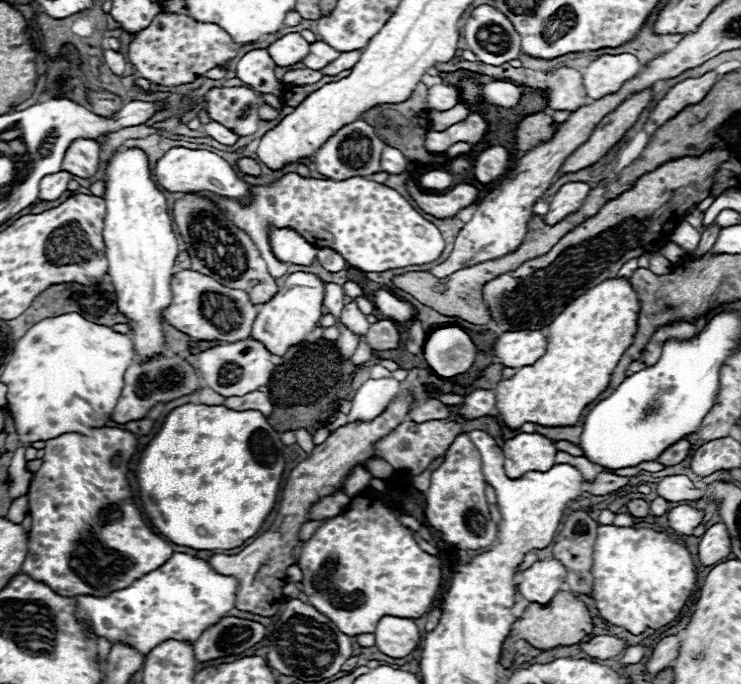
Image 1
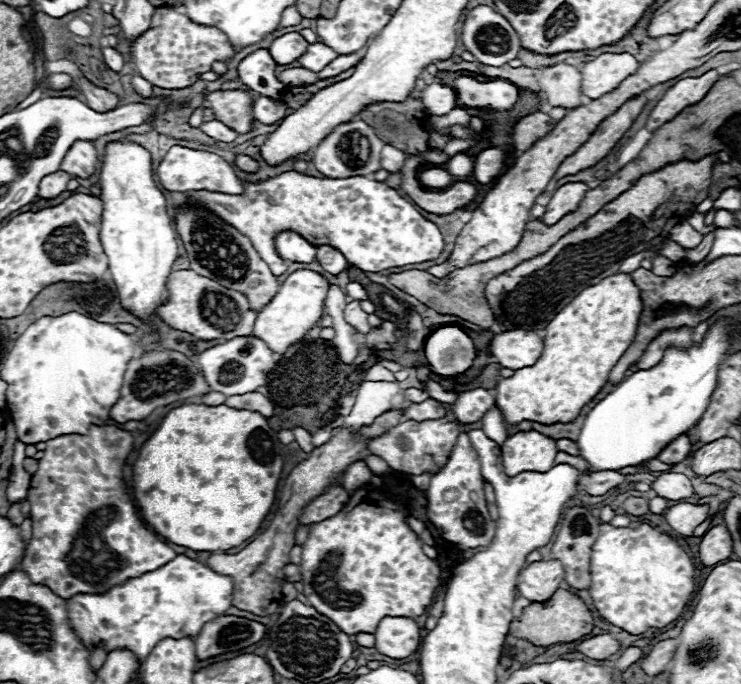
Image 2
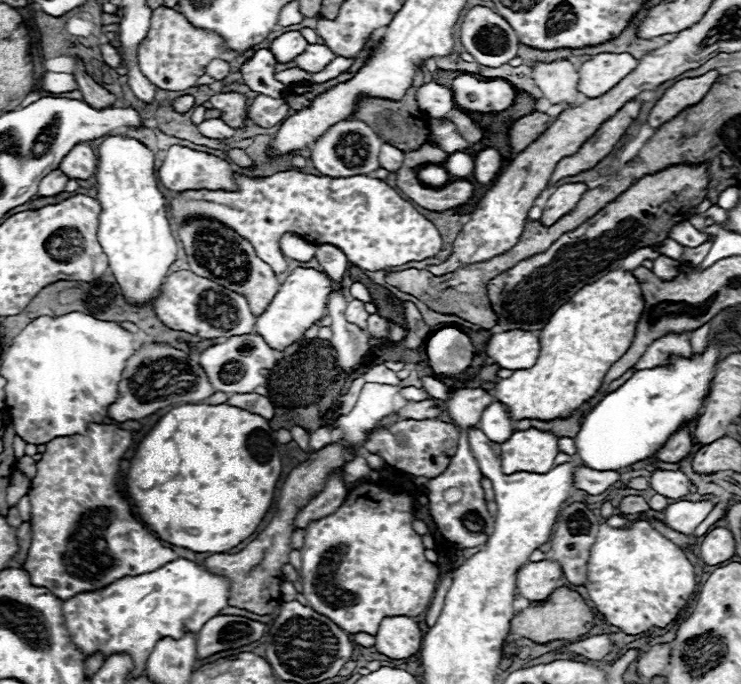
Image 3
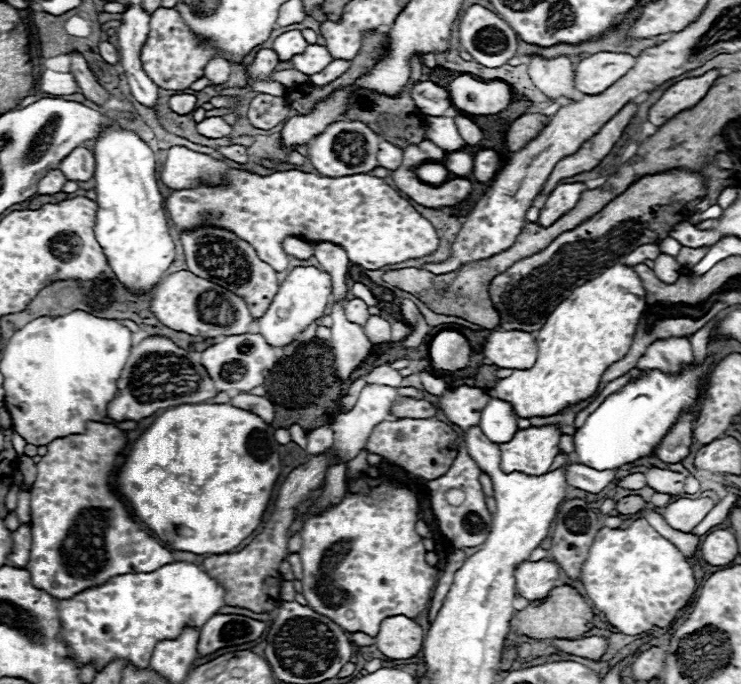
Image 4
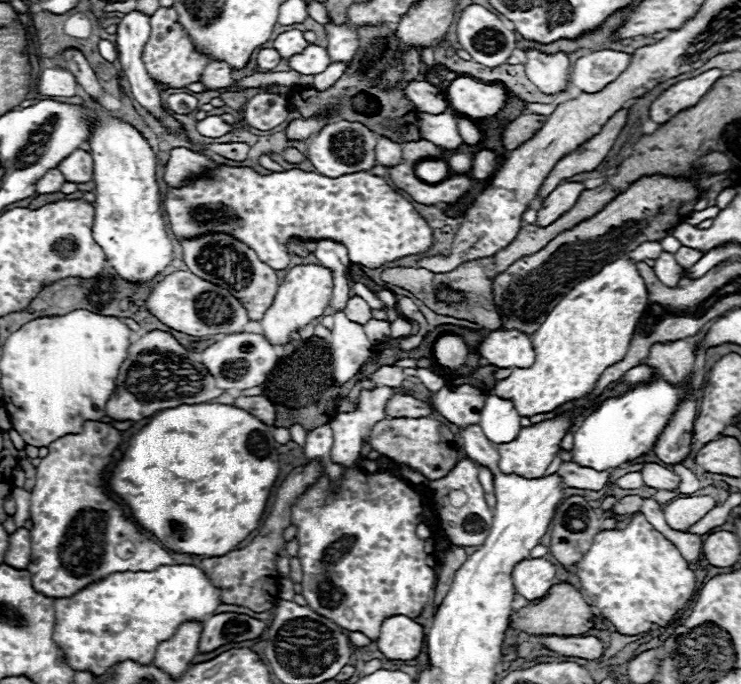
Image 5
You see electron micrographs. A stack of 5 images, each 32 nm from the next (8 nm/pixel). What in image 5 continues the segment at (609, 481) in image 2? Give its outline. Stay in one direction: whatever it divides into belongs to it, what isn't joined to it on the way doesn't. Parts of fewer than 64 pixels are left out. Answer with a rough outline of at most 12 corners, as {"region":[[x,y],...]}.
{"region":[[572,462],[560,466],[566,486],[602,490],[610,472],[594,472]]}

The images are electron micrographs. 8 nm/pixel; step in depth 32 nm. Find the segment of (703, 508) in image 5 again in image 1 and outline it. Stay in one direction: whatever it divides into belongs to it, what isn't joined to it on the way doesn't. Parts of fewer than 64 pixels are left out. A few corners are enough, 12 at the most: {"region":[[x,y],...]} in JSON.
{"region":[[676,506],[668,524],[678,534],[690,534],[702,518],[692,506]]}

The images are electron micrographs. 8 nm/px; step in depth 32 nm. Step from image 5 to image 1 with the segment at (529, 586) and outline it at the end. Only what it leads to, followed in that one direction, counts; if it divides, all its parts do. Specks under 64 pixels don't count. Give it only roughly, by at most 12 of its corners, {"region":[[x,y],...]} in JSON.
{"region":[[538,560],[520,574],[518,592],[546,604],[562,588],[566,568]]}

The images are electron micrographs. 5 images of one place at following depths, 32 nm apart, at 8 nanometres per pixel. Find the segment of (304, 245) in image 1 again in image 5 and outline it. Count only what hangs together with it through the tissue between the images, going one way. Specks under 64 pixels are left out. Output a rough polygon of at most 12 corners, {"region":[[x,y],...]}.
{"region":[[298,238],[286,242],[290,254],[308,256],[312,252]]}

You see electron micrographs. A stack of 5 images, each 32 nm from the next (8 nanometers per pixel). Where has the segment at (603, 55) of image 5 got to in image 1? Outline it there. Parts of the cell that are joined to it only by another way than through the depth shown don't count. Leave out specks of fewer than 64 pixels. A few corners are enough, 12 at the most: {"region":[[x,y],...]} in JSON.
{"region":[[604,54],[584,70],[592,100],[618,92],[642,64]]}

